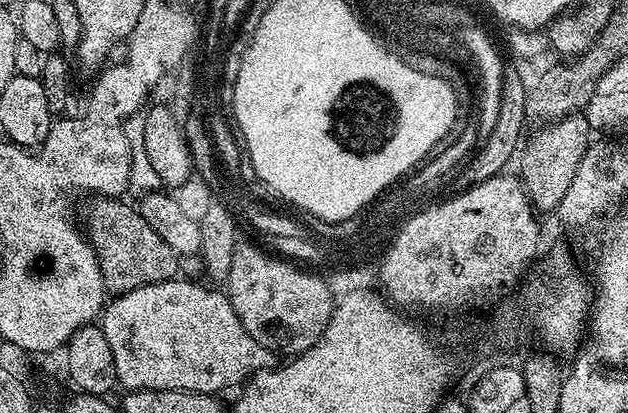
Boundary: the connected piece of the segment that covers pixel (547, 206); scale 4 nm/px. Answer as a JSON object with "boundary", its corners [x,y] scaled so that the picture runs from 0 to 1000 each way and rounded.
{"boundary":[[[920,274],[887,288],[882,298],[866,300],[850,317],[855,320],[849,329],[844,324],[833,346],[826,431],[842,472],[842,489],[847,492],[850,513],[881,516],[896,487],[896,467],[903,467],[909,438],[916,431],[916,409],[922,409],[922,390],[928,390],[928,370],[938,358],[941,310],[933,281]]]}

